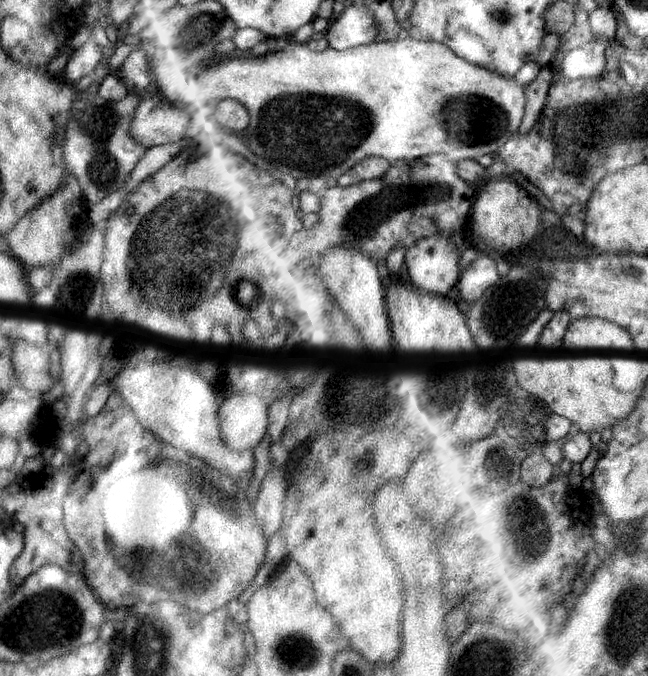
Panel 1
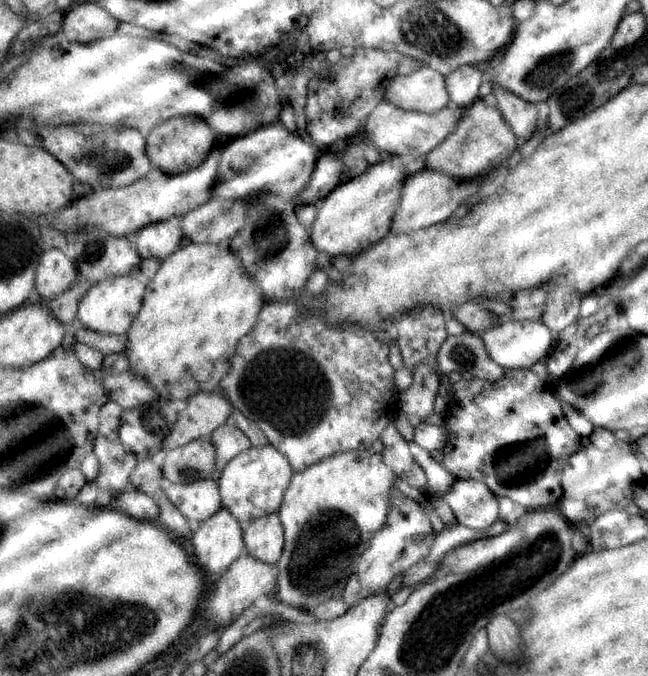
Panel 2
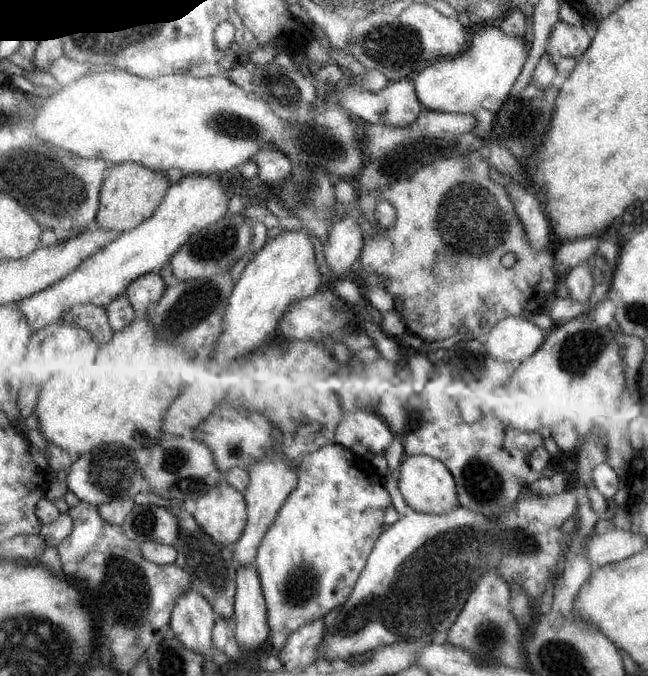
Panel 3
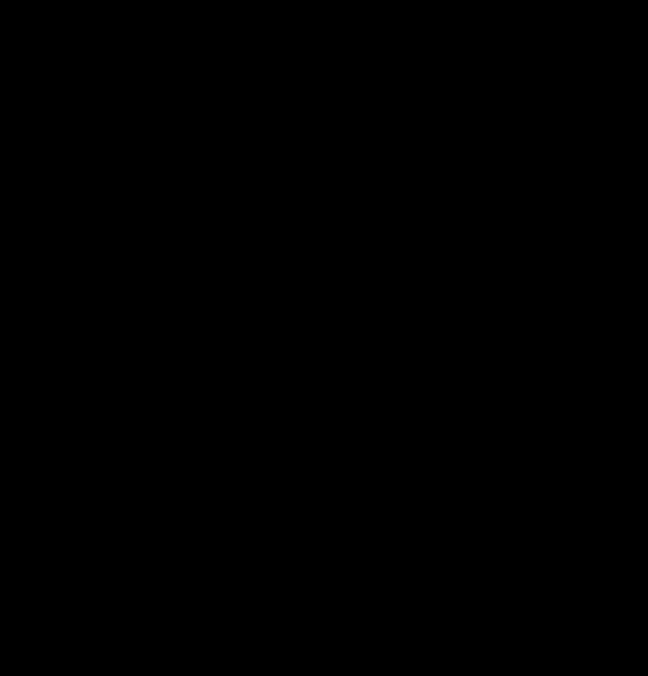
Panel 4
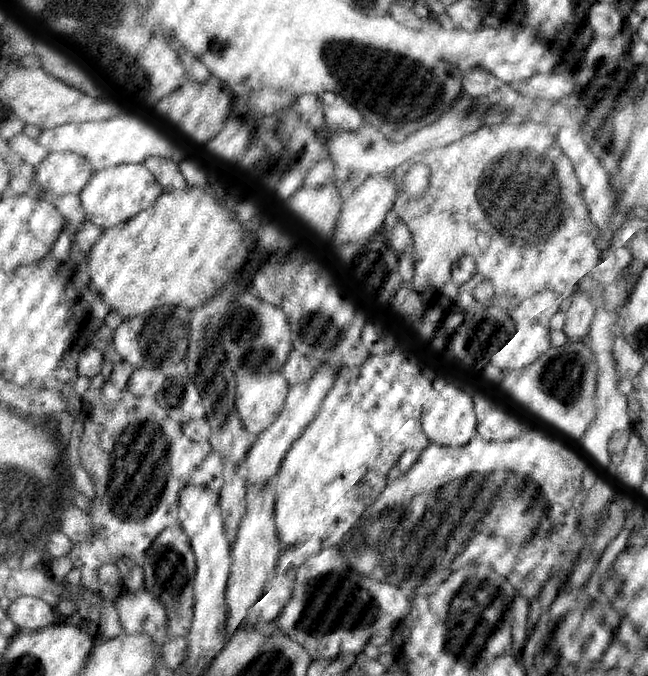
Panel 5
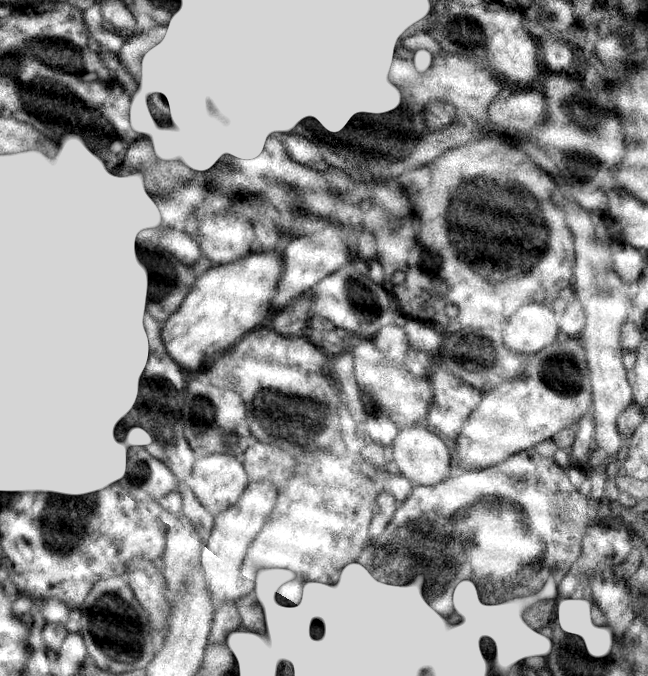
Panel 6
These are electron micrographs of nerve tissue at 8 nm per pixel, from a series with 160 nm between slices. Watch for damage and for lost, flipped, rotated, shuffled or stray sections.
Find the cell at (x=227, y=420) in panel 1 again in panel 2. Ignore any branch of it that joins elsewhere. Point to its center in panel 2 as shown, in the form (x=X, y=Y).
(x=474, y=505)

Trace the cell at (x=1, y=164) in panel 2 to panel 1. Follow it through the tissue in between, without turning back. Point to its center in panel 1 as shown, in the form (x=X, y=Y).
(x=631, y=213)

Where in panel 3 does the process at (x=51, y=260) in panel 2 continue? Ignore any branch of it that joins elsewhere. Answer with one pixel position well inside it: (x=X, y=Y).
(x=6, y=333)

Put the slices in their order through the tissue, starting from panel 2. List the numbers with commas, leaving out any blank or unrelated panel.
2, 3, 5, 6, 1

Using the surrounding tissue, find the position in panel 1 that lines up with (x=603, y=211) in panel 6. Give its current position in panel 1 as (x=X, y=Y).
(x=78, y=218)

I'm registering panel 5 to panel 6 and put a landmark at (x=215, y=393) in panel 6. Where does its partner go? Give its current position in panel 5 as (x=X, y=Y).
(x=271, y=306)

